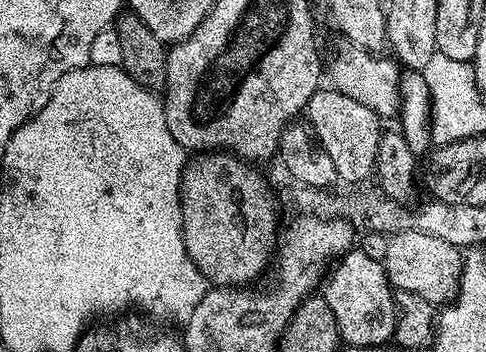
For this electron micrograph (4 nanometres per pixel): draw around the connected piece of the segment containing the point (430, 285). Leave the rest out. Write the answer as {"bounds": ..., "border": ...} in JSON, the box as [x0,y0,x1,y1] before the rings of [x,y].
{"bounds":[383,229,462,303],"border":[[[402,229],[389,237],[383,264],[394,290],[412,291],[414,295],[423,295],[423,299],[434,303],[449,303],[460,287],[462,262],[462,250],[447,243],[447,239],[423,231]]]}

